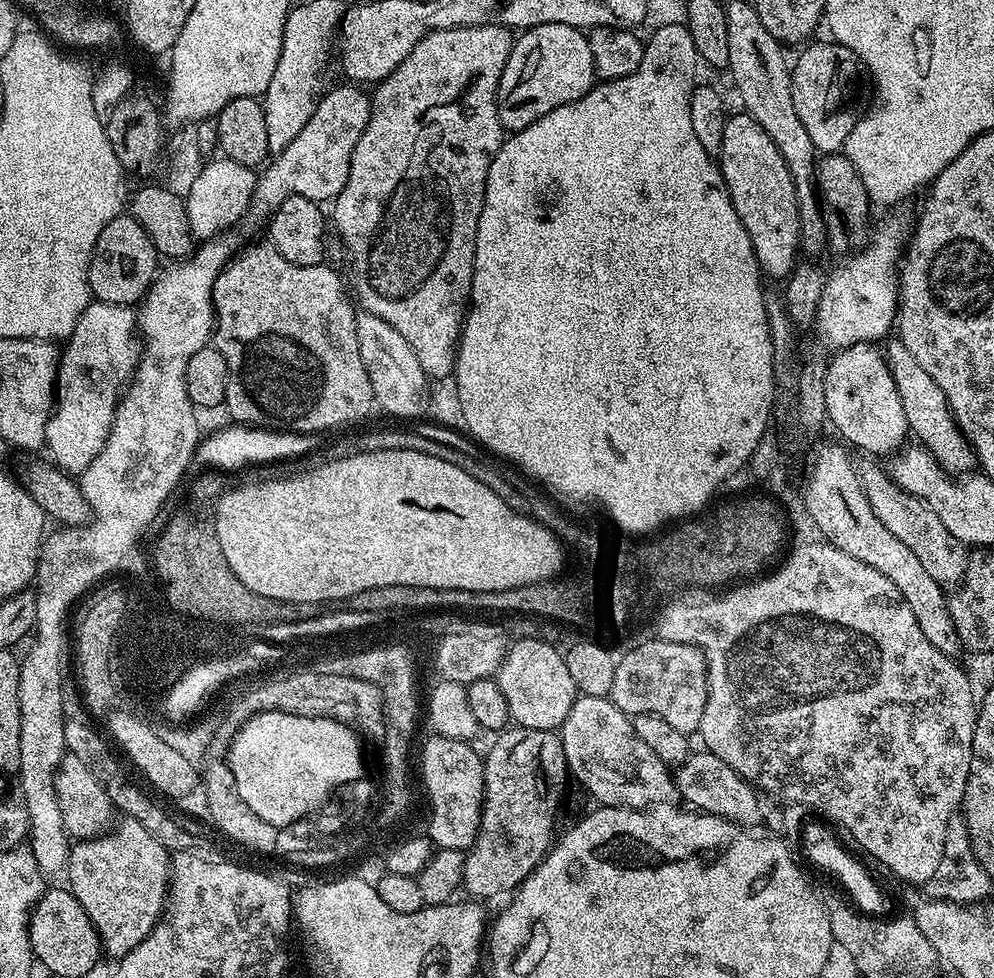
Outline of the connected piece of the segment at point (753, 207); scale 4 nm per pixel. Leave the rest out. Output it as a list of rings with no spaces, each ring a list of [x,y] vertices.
[[[747,114],[729,115],[724,121],[722,130],[722,146],[718,153],[718,167],[724,176],[724,184],[732,199],[734,210],[738,210],[738,218],[742,226],[746,226],[746,234],[750,234],[750,242],[754,246],[756,261],[761,273],[772,280],[787,281],[798,263],[796,252],[800,246],[800,211],[796,201],[796,187],[790,178],[790,170],[786,170],[786,162],[782,162],[782,154],[778,154],[778,146],[770,142],[770,134],[754,122]]]

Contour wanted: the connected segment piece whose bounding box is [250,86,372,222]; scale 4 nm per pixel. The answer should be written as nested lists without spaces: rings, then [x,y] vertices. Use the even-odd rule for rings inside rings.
[[[348,87],[352,88],[325,91],[316,104],[310,122],[302,126],[298,138],[294,138],[294,142],[290,142],[286,150],[275,153],[274,159],[263,169],[265,172],[259,173],[256,189],[252,191],[250,212],[261,222],[267,221],[278,210],[278,206],[286,202],[286,198],[304,196],[307,200],[332,202],[342,186],[346,186],[354,146],[358,146],[358,138],[362,130],[366,130],[366,122],[372,109],[367,91],[359,92],[356,89],[359,87]]]

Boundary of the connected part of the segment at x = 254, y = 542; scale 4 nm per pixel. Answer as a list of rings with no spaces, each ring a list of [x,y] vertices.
[[[387,448],[372,453],[358,453],[352,457],[338,458],[336,461],[321,463],[321,468],[288,479],[261,479],[254,484],[233,486],[220,497],[216,508],[216,536],[230,570],[242,586],[254,594],[264,595],[273,602],[301,604],[302,602],[322,602],[345,600],[351,596],[371,593],[374,588],[393,588],[394,586],[440,588],[442,591],[504,591],[513,592],[515,588],[555,580],[564,568],[565,545],[551,528],[539,524],[532,517],[513,510],[511,503],[495,492],[492,484],[483,484],[474,474],[462,470],[457,464],[434,458],[413,448]]]

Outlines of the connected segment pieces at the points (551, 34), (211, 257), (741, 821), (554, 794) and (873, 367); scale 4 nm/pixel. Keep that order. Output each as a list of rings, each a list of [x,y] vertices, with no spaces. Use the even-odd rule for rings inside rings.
[[[543,24],[521,31],[515,37],[512,53],[502,70],[502,78],[498,86],[496,105],[500,124],[509,133],[521,132],[526,126],[538,122],[542,114],[550,114],[550,110],[582,98],[596,83],[594,54],[590,54],[590,42],[581,29],[561,24]]]
[[[221,234],[211,240],[207,240],[199,245],[198,251],[181,260],[170,265],[168,268],[159,273],[156,279],[153,280],[151,288],[148,290],[147,296],[142,301],[142,307],[138,312],[138,324],[142,329],[142,351],[140,353],[140,362],[136,366],[136,375],[131,384],[128,385],[125,393],[120,398],[120,404],[116,407],[116,418],[112,423],[110,434],[106,438],[106,442],[102,446],[102,450],[98,454],[98,458],[94,458],[94,462],[90,462],[90,466],[86,466],[86,470],[79,473],[78,483],[82,494],[90,502],[92,507],[92,521],[83,528],[71,528],[69,526],[57,527],[57,532],[49,531],[44,537],[44,543],[40,549],[40,560],[42,562],[36,565],[36,574],[34,577],[34,593],[37,604],[36,624],[34,629],[34,638],[36,641],[32,644],[32,649],[28,652],[28,657],[25,660],[19,661],[20,677],[18,678],[18,702],[20,703],[20,767],[18,775],[20,775],[20,784],[18,790],[24,796],[26,802],[26,810],[30,810],[30,822],[32,823],[30,829],[30,847],[34,858],[38,862],[41,872],[51,874],[51,872],[63,873],[68,867],[68,853],[70,851],[70,837],[64,828],[62,822],[62,810],[58,806],[58,794],[54,786],[54,778],[56,777],[56,768],[60,765],[60,759],[66,755],[64,747],[64,725],[66,723],[66,715],[64,716],[64,659],[68,656],[68,628],[64,623],[68,620],[68,611],[72,608],[72,603],[83,594],[87,588],[92,588],[99,582],[103,576],[108,576],[120,563],[124,560],[124,555],[131,550],[136,544],[136,539],[142,534],[146,533],[147,524],[158,514],[164,504],[169,503],[172,491],[176,488],[176,483],[184,476],[184,471],[190,468],[193,463],[193,456],[196,452],[196,446],[202,439],[202,431],[200,430],[197,422],[195,421],[196,405],[190,402],[190,394],[186,394],[186,362],[190,362],[190,358],[194,358],[194,354],[198,354],[198,350],[209,347],[210,341],[214,336],[214,329],[216,326],[216,307],[212,304],[212,287],[216,281],[217,275],[223,271],[228,261],[234,255],[234,247],[228,241],[227,235]]]
[[[707,750],[699,751],[689,751],[688,757],[682,763],[675,765],[674,779],[679,799],[689,809],[726,818],[742,828],[755,829],[757,827],[755,824],[760,820],[759,798],[761,797],[757,789],[742,779],[737,772],[730,770],[730,766],[722,762],[722,758]]]
[[[509,726],[493,740],[496,741],[489,748],[488,756],[486,752],[483,757],[484,805],[480,815],[480,832],[465,855],[462,888],[472,898],[496,896],[499,892],[511,893],[540,865],[554,843],[552,831],[556,828],[556,811],[560,808],[564,779],[570,776],[568,763],[564,760],[564,747],[555,731]]]
[[[855,344],[835,353],[828,362],[826,399],[830,424],[845,436],[843,439],[849,445],[852,443],[864,452],[873,452],[876,456],[883,452],[891,453],[897,446],[903,445],[904,436],[909,435],[898,389],[887,368],[885,353],[879,347]]]

